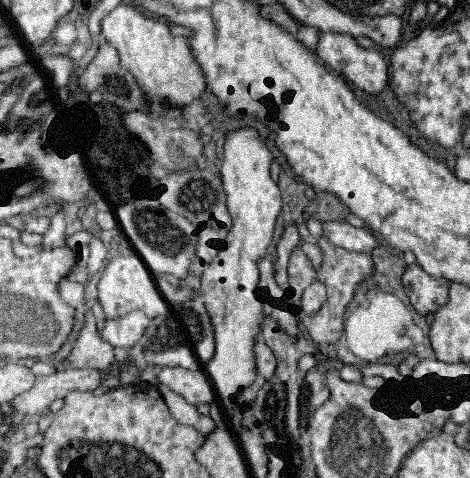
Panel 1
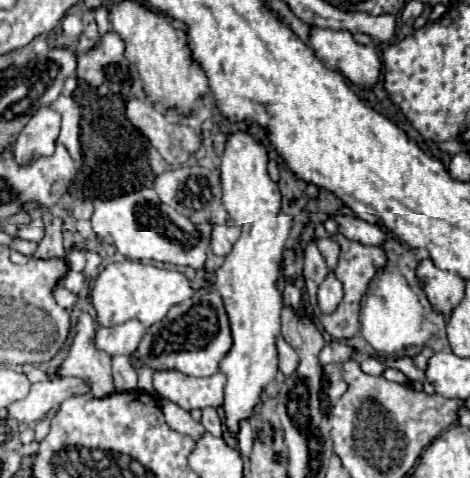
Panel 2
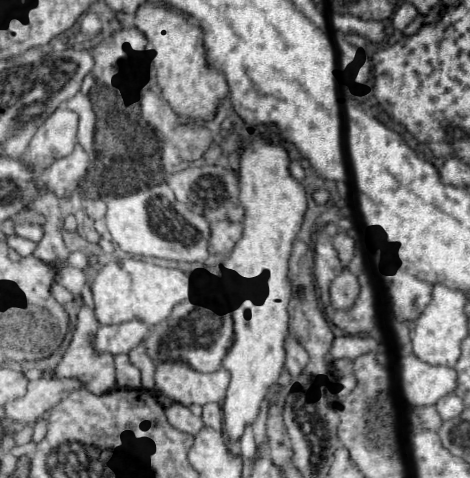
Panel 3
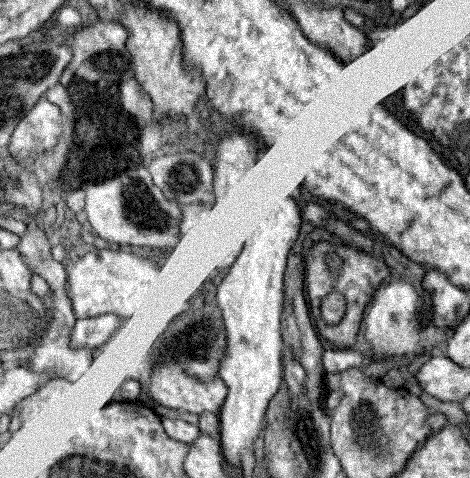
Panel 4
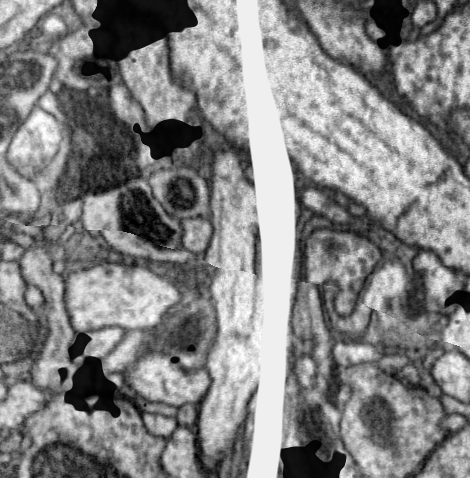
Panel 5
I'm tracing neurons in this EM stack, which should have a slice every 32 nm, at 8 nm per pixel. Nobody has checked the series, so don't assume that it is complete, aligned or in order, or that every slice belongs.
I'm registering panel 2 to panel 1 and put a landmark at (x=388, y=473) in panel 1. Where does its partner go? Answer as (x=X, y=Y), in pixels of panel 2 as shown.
(x=409, y=465)

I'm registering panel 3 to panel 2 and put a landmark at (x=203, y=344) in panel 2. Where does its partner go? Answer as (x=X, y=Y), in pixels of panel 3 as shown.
(x=208, y=341)

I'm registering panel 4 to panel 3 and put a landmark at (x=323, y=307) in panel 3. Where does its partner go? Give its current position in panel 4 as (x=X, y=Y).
(x=314, y=321)

